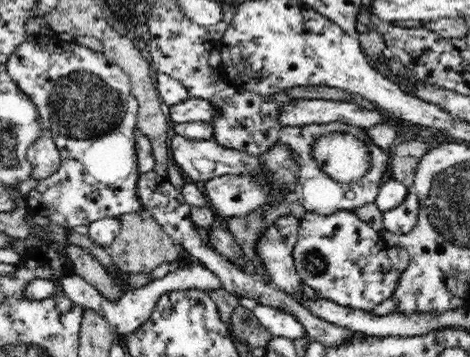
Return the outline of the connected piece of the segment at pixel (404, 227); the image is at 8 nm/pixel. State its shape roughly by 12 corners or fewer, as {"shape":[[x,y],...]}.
{"shape":[[410,190],[400,206],[382,212],[395,236],[414,230],[419,198]]}

